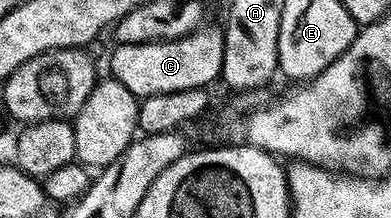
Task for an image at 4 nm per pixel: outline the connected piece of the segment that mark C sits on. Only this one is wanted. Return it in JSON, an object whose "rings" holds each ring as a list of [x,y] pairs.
{"rings":[[[204,24],[194,29],[189,35],[178,37],[172,41],[150,41],[149,43],[133,43],[132,45],[114,46],[111,53],[110,76],[116,81],[125,83],[129,91],[137,98],[148,97],[149,95],[161,95],[169,91],[185,91],[189,87],[207,87],[210,81],[218,82],[223,71],[223,30],[217,24]]]}

